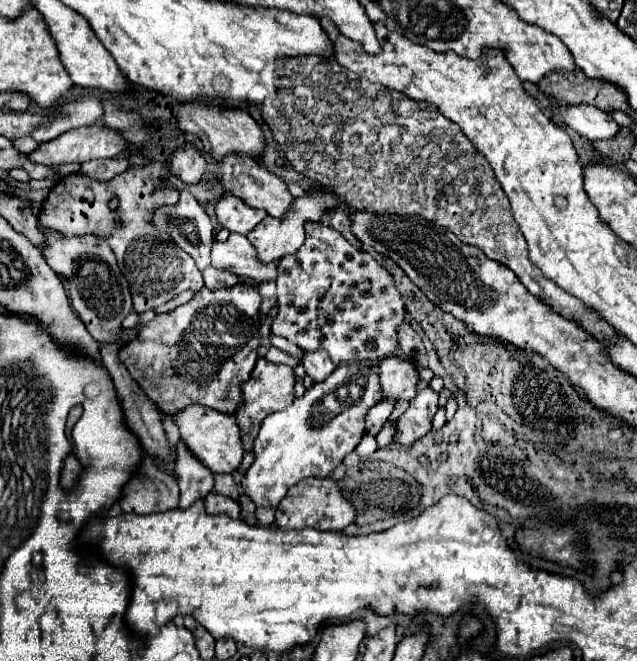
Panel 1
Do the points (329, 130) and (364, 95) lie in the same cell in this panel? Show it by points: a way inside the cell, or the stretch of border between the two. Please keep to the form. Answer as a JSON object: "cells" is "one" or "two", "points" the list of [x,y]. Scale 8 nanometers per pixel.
{"cells":"one","points":[[352,114]]}

